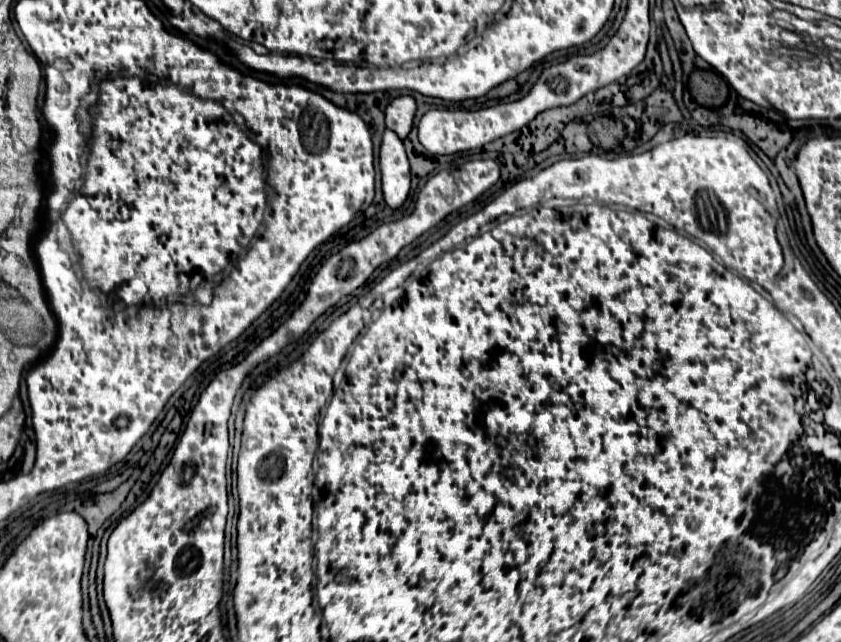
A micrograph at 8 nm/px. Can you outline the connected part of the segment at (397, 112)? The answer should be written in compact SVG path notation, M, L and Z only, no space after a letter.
M401 95L393 99L385 109L387 129L393 129L397 135L401 135L401 139L405 139L413 127L415 109L417 109L417 103L411 95Z

